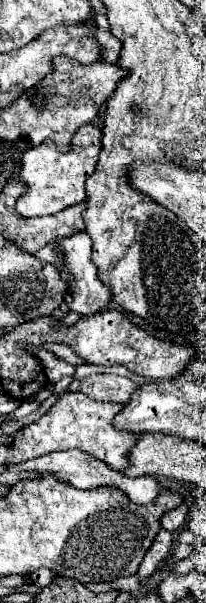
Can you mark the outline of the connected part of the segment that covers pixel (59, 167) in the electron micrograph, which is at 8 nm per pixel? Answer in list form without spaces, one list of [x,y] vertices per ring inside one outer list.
[[[92,125],[92,137],[86,139],[80,133],[76,133],[66,153],[56,151],[56,147],[52,147],[52,141],[44,141],[42,145],[28,149],[22,155],[22,167],[18,175],[18,179],[26,185],[26,191],[16,201],[18,215],[22,217],[54,215],[66,207],[82,203],[86,197],[84,183],[92,175],[92,169],[96,167],[98,153],[100,153],[100,129],[94,125]]]

